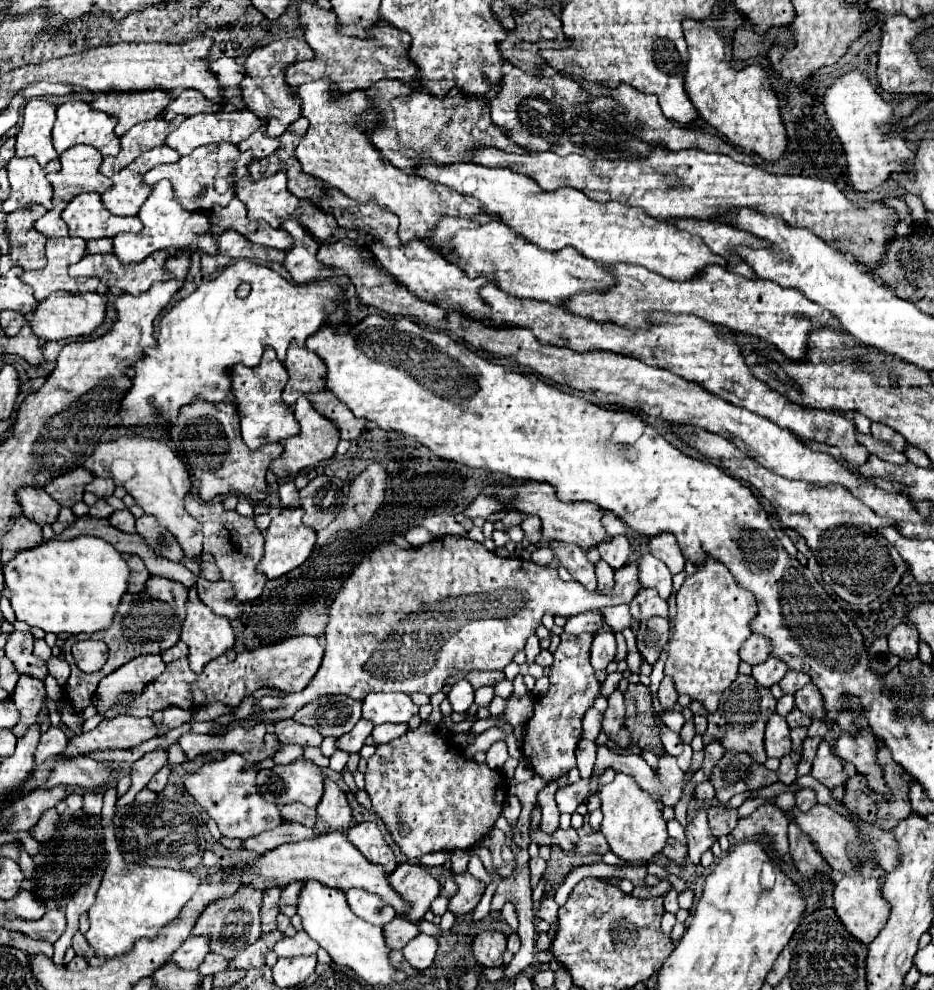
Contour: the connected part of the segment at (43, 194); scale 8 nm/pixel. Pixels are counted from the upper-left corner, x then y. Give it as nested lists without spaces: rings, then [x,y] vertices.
[[[13,157],[13,161],[7,165],[9,181],[11,181],[11,195],[3,203],[3,211],[11,213],[17,209],[25,209],[33,203],[43,205],[45,209],[51,209],[51,183],[47,181],[47,173],[59,171],[57,163],[51,163],[47,167],[37,165],[33,157]]]

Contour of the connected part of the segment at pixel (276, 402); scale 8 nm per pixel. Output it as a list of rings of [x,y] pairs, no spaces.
[[[267,347],[257,367],[237,365],[233,367],[233,395],[241,419],[241,433],[243,441],[249,449],[259,449],[267,443],[277,443],[289,439],[299,433],[299,423],[293,417],[293,409],[283,403],[281,391],[287,385],[287,369],[279,363],[273,348]]]

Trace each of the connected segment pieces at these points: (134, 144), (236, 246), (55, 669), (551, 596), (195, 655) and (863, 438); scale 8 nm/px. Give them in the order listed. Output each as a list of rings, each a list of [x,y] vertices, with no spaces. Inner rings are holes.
[[[151,119],[141,125],[135,125],[131,131],[127,131],[121,137],[121,151],[117,157],[105,157],[101,165],[101,173],[105,177],[113,177],[113,173],[127,167],[131,161],[135,161],[141,153],[159,147],[165,143],[167,135],[175,129],[175,121],[167,123],[163,119]]]
[[[237,231],[221,233],[217,237],[217,245],[219,245],[217,255],[213,255],[213,257],[203,255],[201,257],[201,269],[205,275],[211,275],[211,273],[223,269],[225,265],[229,265],[235,259],[263,259],[263,261],[277,261],[277,263],[285,261],[285,251],[255,245],[255,243],[247,241]]]
[[[51,657],[51,659],[47,661],[47,665],[49,665],[49,675],[53,675],[53,677],[57,679],[57,683],[59,683],[59,685],[65,685],[65,683],[67,683],[67,679],[69,679],[69,673],[71,673],[69,663],[67,663],[65,659]]]
[[[437,537],[421,547],[401,549],[395,543],[385,543],[367,553],[351,577],[345,581],[329,609],[329,623],[325,631],[325,655],[321,669],[313,681],[301,691],[285,697],[285,707],[255,715],[263,723],[275,723],[293,717],[297,709],[323,695],[349,695],[363,701],[373,691],[401,691],[433,695],[441,691],[451,677],[451,671],[467,673],[473,669],[493,671],[505,669],[517,651],[525,647],[529,635],[535,633],[545,611],[551,615],[571,617],[585,611],[597,611],[607,605],[629,603],[641,589],[637,561],[615,571],[613,593],[589,593],[577,581],[561,581],[557,571],[541,567],[533,561],[517,557],[499,557],[487,551],[481,543],[467,537]]]
[[[195,587],[189,589],[187,617],[181,629],[181,641],[189,647],[189,667],[201,673],[203,667],[235,645],[235,635],[227,617],[215,615],[197,597]]]
[[[857,431],[857,441],[859,441],[859,443],[861,443],[861,445],[863,445],[869,453],[877,455],[877,457],[879,457],[879,459],[883,459],[883,461],[889,461],[889,463],[899,463],[899,465],[907,463],[905,453],[895,451],[889,443],[881,441],[881,439],[873,437],[873,435],[863,435],[863,433],[859,433],[859,431]]]

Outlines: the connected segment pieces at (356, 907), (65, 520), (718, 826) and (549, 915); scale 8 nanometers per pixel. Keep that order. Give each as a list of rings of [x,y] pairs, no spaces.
[[[349,889],[347,891],[347,901],[349,907],[353,909],[353,913],[373,925],[387,925],[389,921],[395,919],[395,909],[391,905],[387,905],[385,901],[381,901],[377,895],[367,893],[363,889]]]
[[[63,507],[63,509],[61,509],[61,513],[59,513],[59,519],[53,523],[55,533],[57,533],[57,535],[61,535],[61,533],[71,525],[71,523],[75,523],[75,519],[77,519],[77,517],[73,515],[73,511],[71,511],[69,507]]]
[[[723,803],[712,806],[707,815],[708,823],[715,839],[719,839],[721,835],[729,835],[735,829],[737,821],[741,819],[737,809],[733,809],[729,805],[723,805]]]
[[[548,896],[541,899],[541,905],[539,905],[539,909],[535,909],[535,915],[537,915],[539,919],[545,919],[545,921],[549,921],[551,925],[555,925],[558,921],[558,912],[555,911],[554,899]]]

